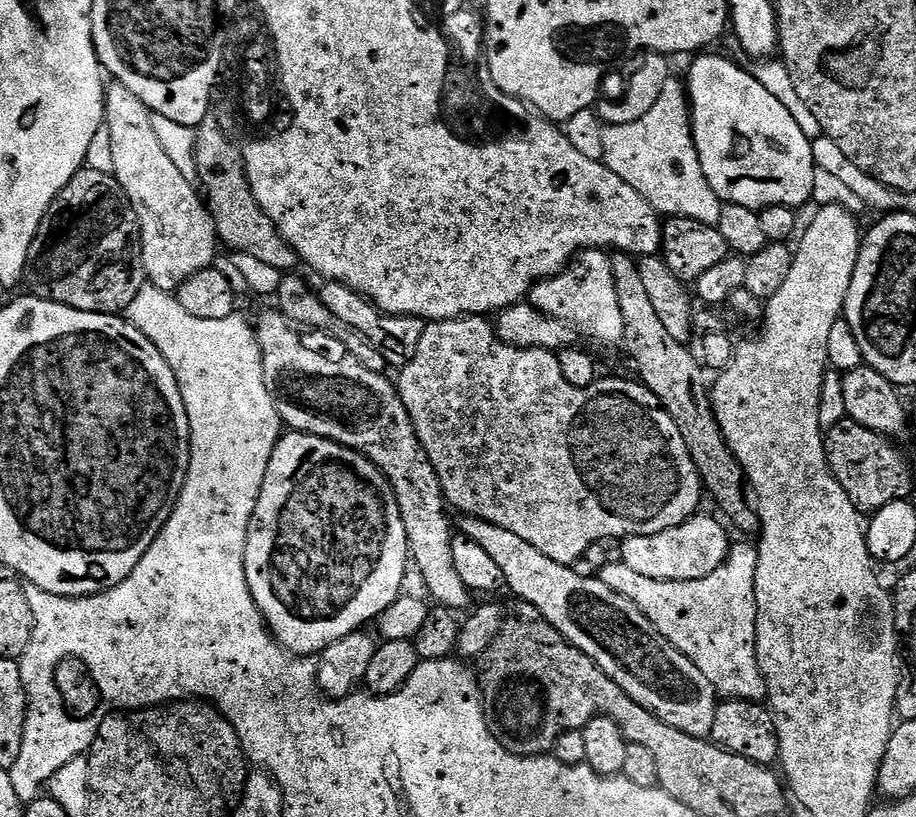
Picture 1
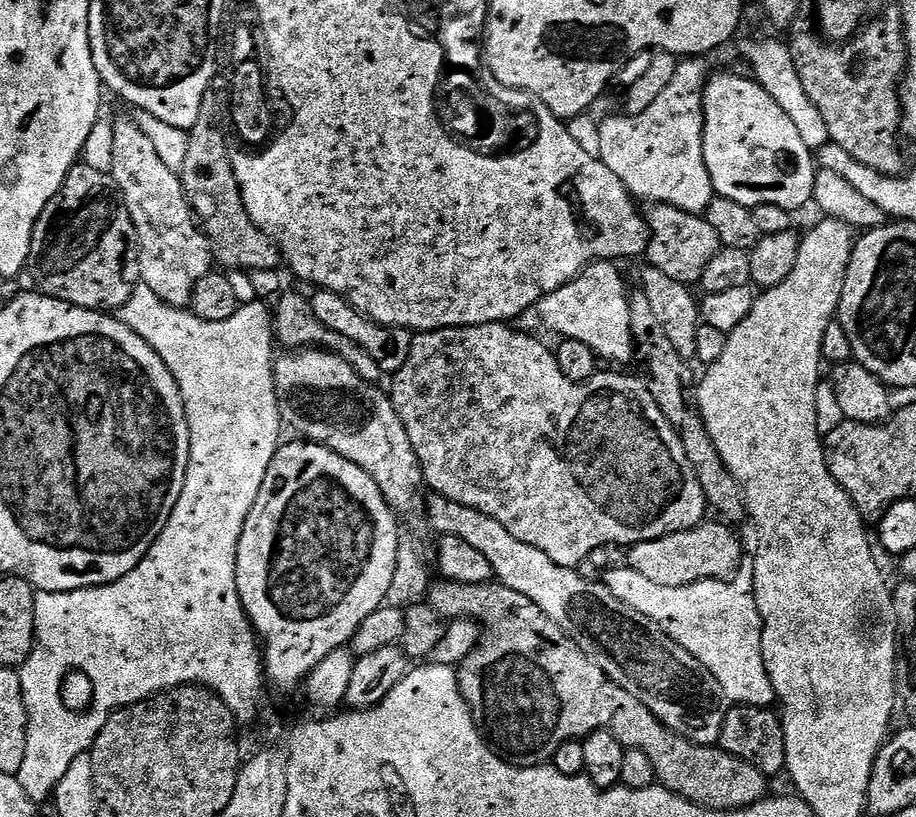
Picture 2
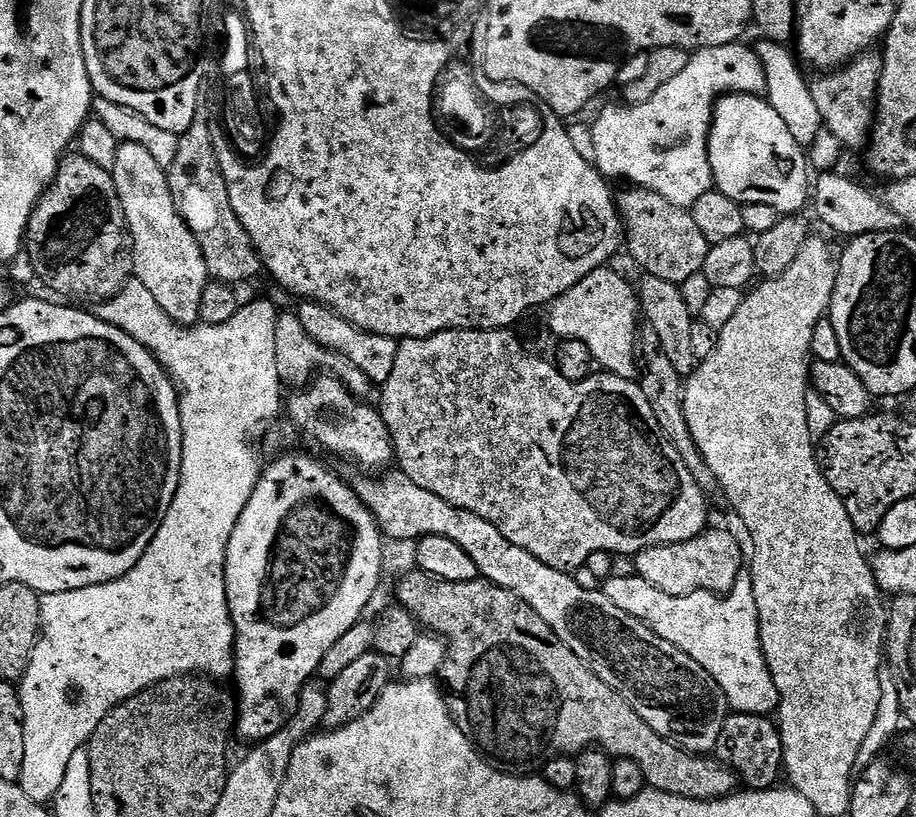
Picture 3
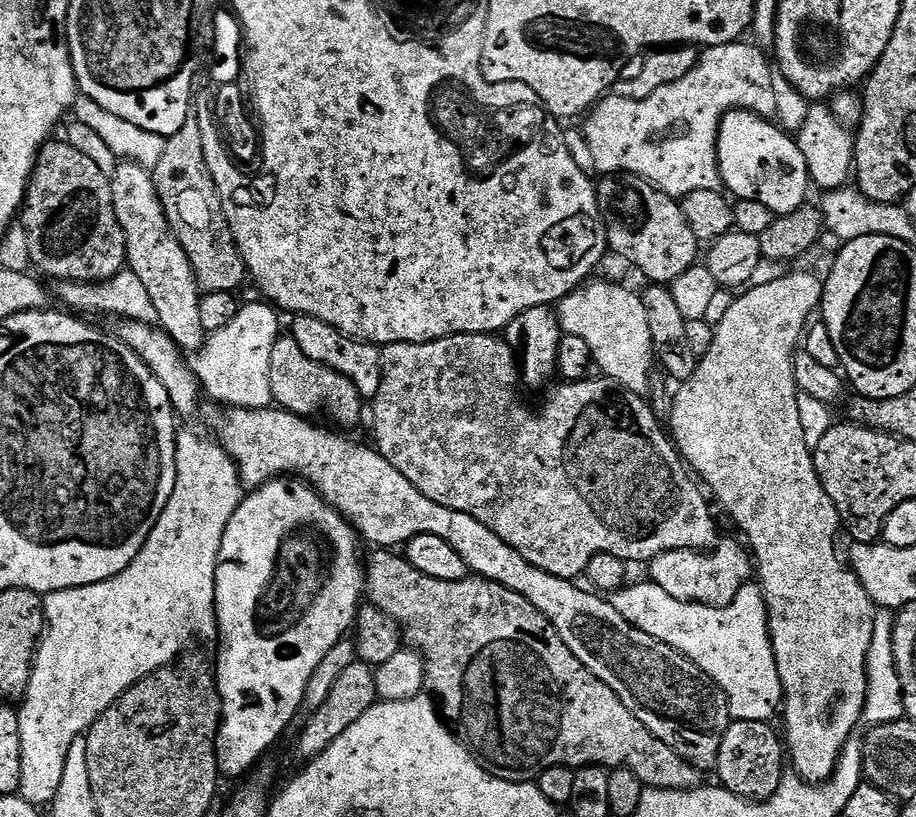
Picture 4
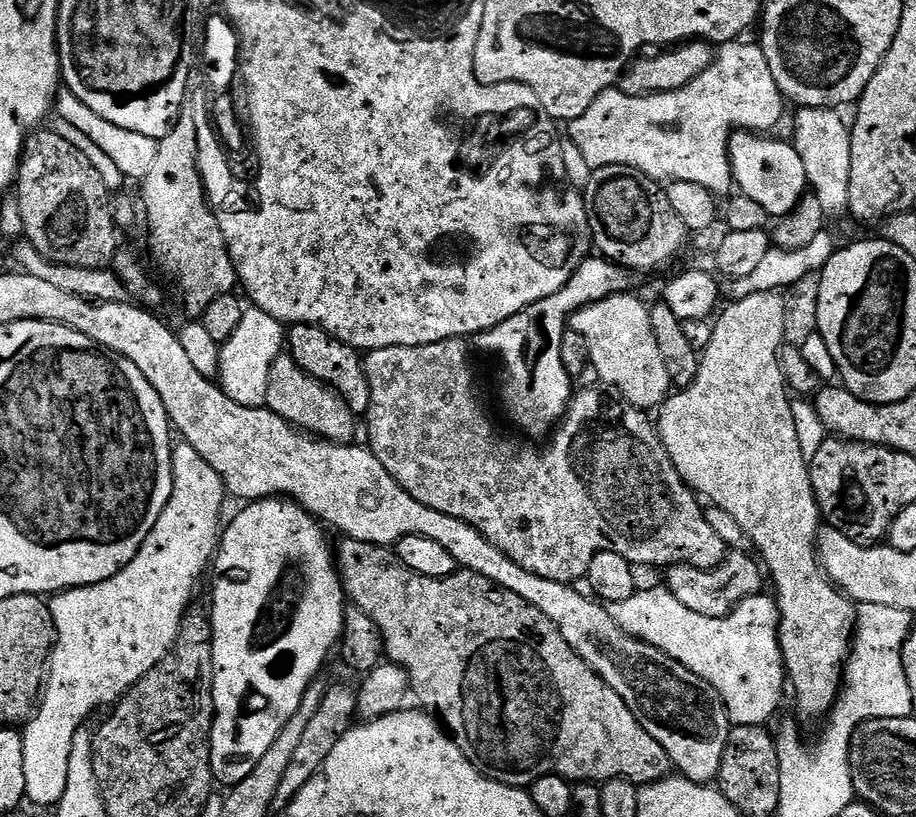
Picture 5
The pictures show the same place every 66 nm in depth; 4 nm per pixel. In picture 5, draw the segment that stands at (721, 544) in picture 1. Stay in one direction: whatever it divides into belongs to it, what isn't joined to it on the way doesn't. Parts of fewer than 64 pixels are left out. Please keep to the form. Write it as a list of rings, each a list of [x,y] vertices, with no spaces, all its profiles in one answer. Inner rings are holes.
[[[732,550],[717,568],[692,568],[688,564],[674,564],[667,569],[666,587],[674,594],[674,598],[678,598],[687,609],[694,610],[695,614],[712,619],[722,618],[730,615],[733,607],[744,599],[761,595],[763,588],[760,587],[764,580],[766,584],[766,576],[761,565],[753,560],[744,550]]]

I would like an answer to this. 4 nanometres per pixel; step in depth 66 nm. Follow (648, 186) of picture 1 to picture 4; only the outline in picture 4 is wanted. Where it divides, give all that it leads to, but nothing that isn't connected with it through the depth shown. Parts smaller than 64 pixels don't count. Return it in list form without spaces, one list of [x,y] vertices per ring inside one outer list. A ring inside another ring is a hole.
[[[744,43],[705,47],[699,53],[694,70],[690,70],[686,78],[670,82],[670,86],[662,86],[662,90],[654,90],[654,94],[645,100],[631,100],[615,94],[605,95],[587,113],[583,121],[585,124],[582,124],[586,143],[594,158],[595,171],[600,174],[641,176],[673,198],[689,196],[694,194],[694,190],[721,191],[724,179],[720,176],[716,143],[724,115],[737,110],[754,112],[765,118],[775,117],[776,114],[773,65],[770,60],[768,65],[768,60],[764,57],[767,55],[755,43]]]

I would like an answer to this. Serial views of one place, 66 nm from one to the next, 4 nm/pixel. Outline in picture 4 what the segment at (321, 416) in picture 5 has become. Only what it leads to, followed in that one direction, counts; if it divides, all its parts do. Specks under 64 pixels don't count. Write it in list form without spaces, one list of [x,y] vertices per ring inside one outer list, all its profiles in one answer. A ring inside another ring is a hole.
[[[291,334],[281,335],[274,342],[274,354],[270,354],[270,390],[273,401],[286,412],[305,418],[316,418],[319,412],[325,412],[333,425],[341,424],[344,428],[350,428],[360,420],[362,397],[354,382],[314,362],[314,358],[308,358]]]

